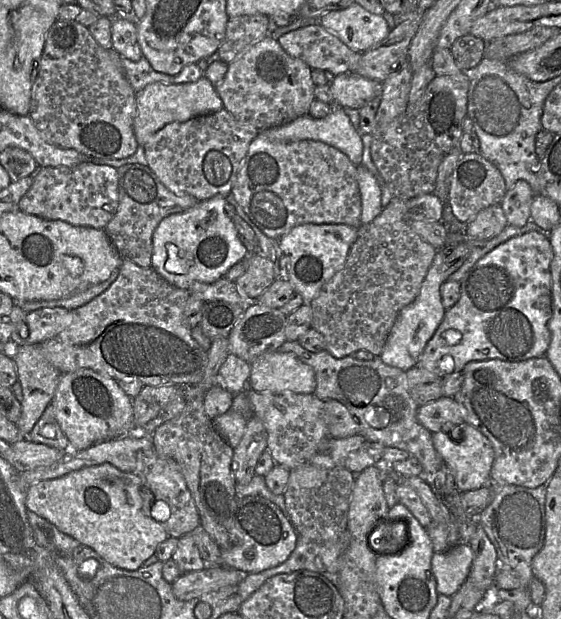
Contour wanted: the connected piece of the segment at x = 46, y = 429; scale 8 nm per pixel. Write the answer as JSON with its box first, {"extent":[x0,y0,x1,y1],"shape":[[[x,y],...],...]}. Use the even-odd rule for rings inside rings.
{"extent":[25,403,71,452],"shape":[[[51,403],[46,407],[32,431],[25,438],[30,442],[48,445],[63,452],[71,451],[70,442],[56,420]]]}

